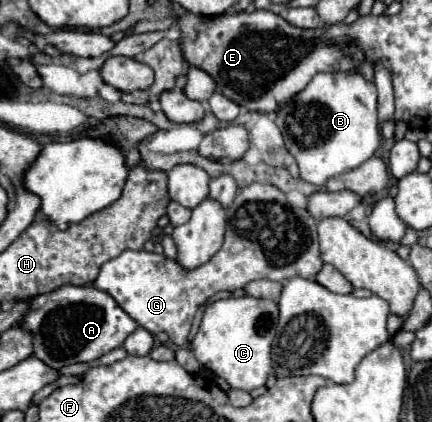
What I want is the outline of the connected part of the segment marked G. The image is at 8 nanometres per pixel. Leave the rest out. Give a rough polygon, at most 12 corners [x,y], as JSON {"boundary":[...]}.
{"boundary":[[253,183],[223,247],[185,271],[123,251],[93,281],[185,345],[197,309],[249,281],[313,279],[315,219]]}

